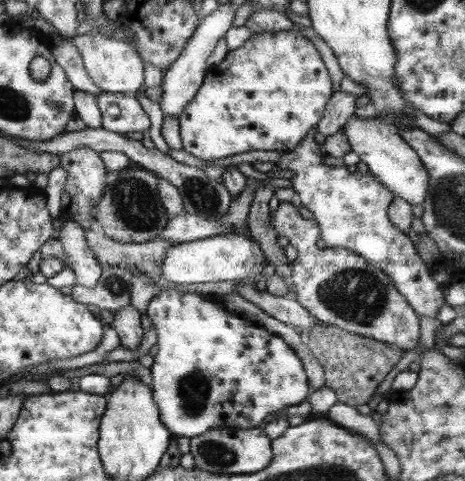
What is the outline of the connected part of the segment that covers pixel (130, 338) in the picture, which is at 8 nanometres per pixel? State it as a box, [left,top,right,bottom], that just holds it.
[110,305,144,352]

